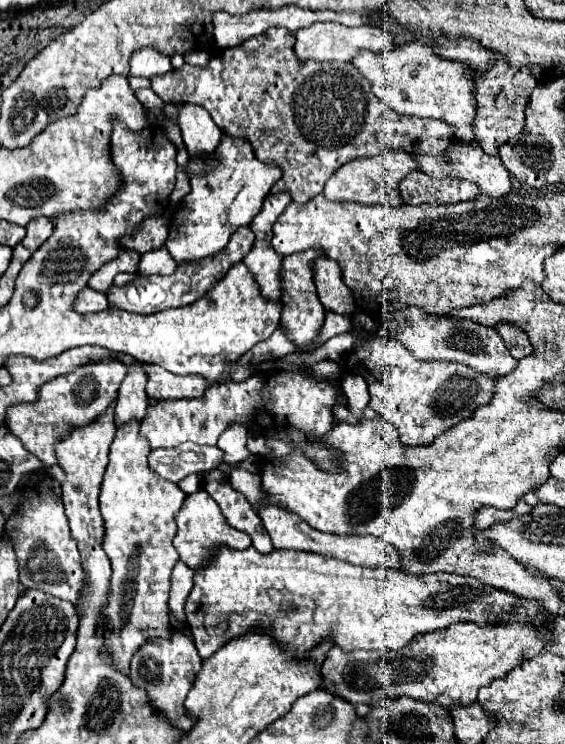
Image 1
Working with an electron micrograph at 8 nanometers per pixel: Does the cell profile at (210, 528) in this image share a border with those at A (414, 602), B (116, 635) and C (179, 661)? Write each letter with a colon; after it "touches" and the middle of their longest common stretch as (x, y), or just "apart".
A: touches (217, 553)
B: touches (176, 529)
C: apart

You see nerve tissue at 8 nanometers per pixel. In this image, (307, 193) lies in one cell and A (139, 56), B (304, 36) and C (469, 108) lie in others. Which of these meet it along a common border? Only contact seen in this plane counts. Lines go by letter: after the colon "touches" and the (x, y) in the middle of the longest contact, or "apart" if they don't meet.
A: touches (161, 74)
B: touches (313, 59)
C: touches (397, 111)

